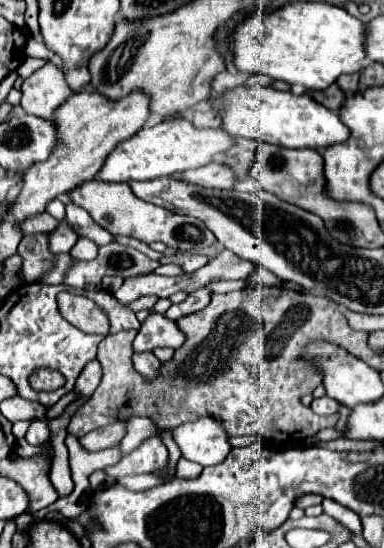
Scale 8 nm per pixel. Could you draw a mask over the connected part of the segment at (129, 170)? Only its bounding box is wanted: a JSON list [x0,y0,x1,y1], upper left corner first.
[95,118,235,182]

